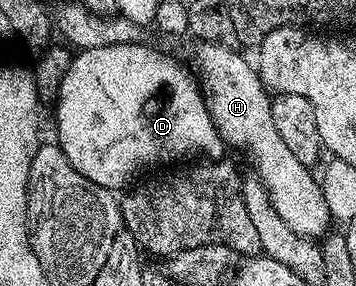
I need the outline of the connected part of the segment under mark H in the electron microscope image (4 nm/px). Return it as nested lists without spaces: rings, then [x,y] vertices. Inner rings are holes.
[[[197,43],[192,52],[192,64],[198,77],[200,91],[204,93],[204,105],[210,118],[224,139],[225,145],[241,148],[246,155],[252,156],[256,167],[255,175],[264,183],[278,218],[303,236],[320,238],[329,231],[333,216],[327,209],[323,198],[321,181],[312,177],[313,169],[294,158],[290,146],[278,135],[274,127],[272,99],[264,83],[260,81],[259,71],[248,65],[248,60],[237,49],[227,49],[224,45]]]

